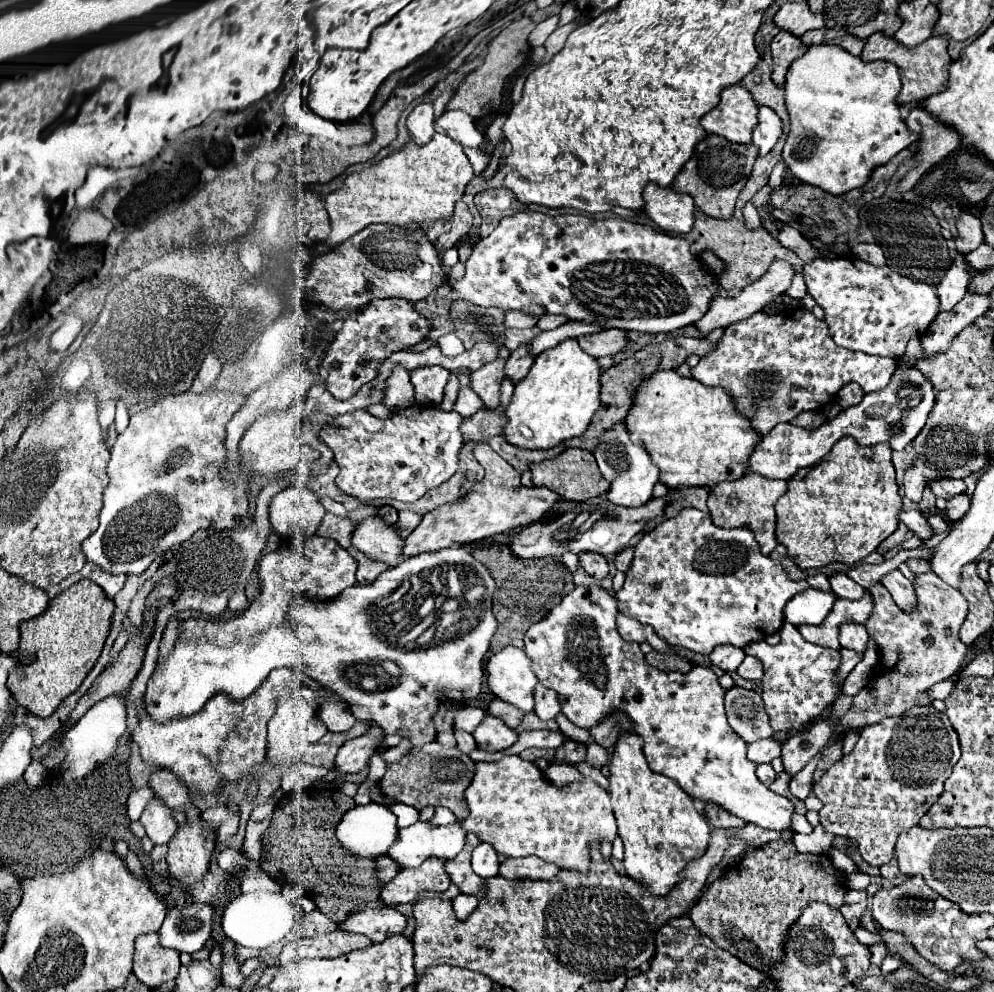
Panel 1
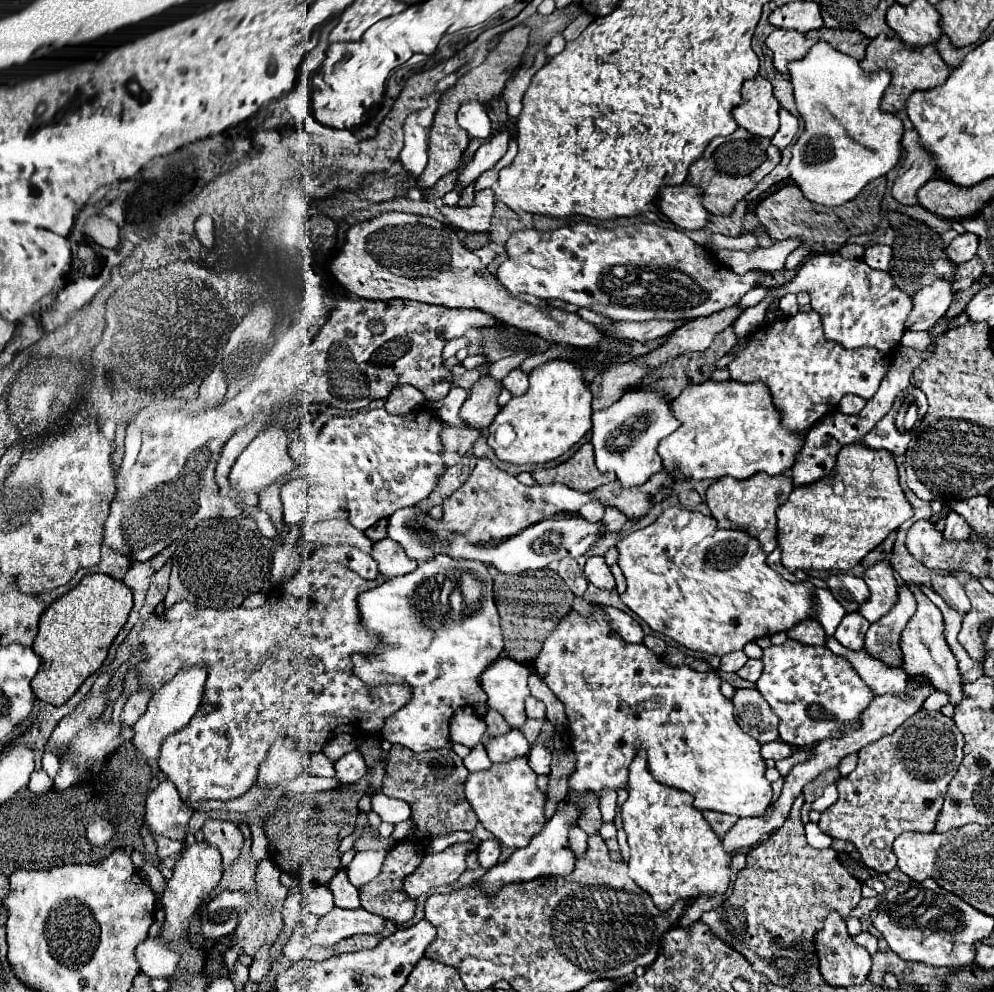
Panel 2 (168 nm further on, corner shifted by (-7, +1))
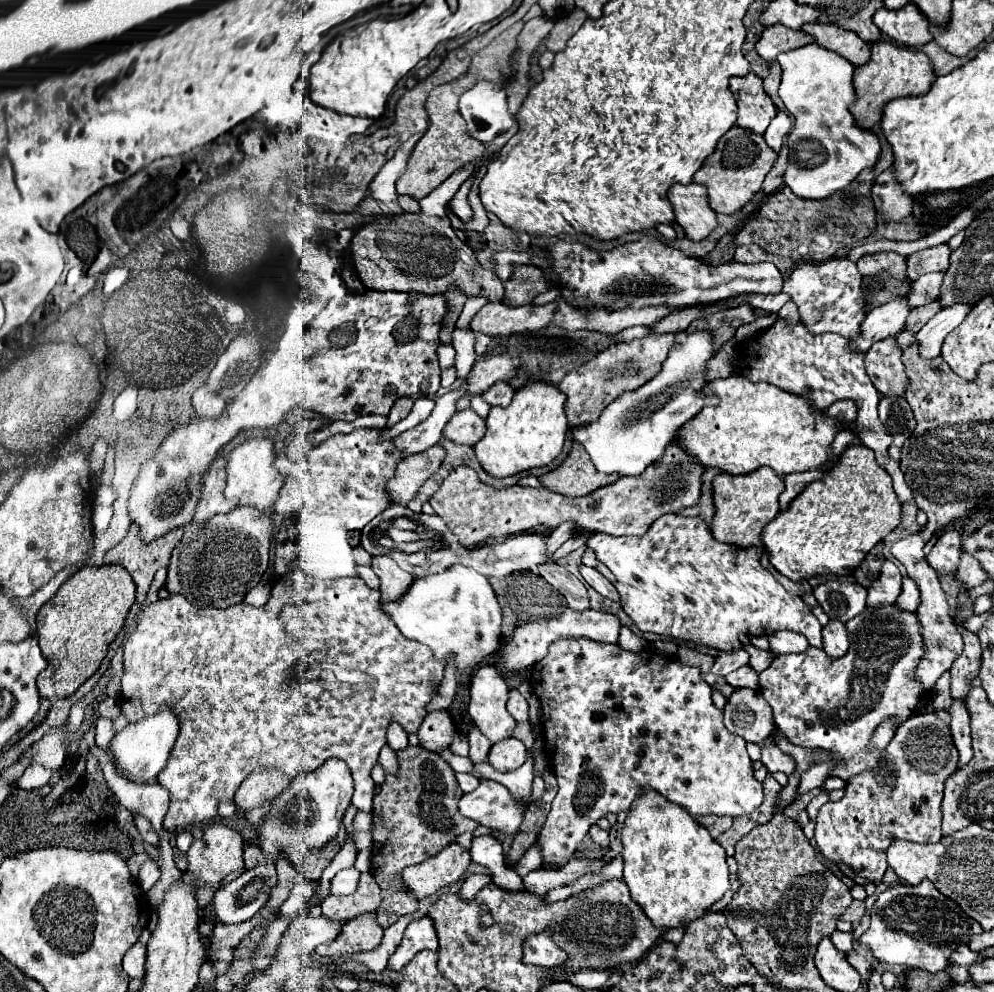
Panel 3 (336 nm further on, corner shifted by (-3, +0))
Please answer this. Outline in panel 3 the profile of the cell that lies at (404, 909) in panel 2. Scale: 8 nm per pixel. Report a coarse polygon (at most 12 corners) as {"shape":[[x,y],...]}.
{"shape":[[407,747],[373,799],[383,929],[419,907],[403,869],[477,823],[455,771]]}

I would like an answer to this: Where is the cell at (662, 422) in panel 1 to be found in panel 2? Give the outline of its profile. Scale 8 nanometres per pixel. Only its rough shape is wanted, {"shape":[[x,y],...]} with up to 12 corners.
{"shape":[[691,382],[659,442],[673,478],[795,464],[763,382]]}

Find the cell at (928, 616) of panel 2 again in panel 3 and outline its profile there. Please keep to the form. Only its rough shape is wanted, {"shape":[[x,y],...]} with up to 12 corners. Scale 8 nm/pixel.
{"shape":[[953,701],[951,735],[959,751],[957,769],[973,757],[969,713]]}

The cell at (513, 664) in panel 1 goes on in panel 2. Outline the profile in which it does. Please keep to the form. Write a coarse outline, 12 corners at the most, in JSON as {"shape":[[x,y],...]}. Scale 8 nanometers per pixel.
{"shape":[[495,660],[483,674],[489,708],[513,728],[527,720],[529,666]]}

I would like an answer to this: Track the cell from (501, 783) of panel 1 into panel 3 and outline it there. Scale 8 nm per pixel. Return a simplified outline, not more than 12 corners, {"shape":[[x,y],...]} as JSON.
{"shape":[[489,779],[461,797],[459,811],[503,837],[525,809]]}

